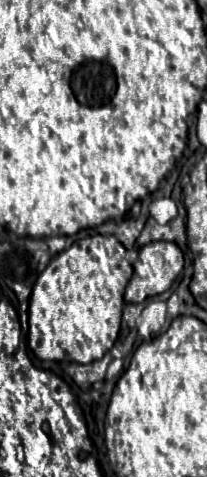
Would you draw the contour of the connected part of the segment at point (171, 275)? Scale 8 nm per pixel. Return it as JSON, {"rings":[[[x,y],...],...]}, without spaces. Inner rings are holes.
{"rings":[[[150,242],[142,246],[124,300],[136,304],[166,292],[182,268],[184,256],[174,242]]]}

